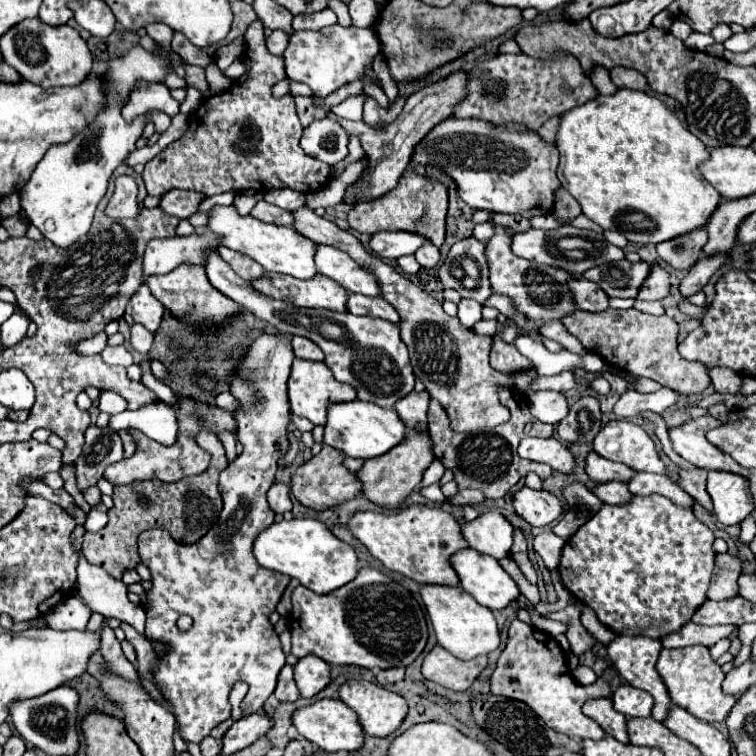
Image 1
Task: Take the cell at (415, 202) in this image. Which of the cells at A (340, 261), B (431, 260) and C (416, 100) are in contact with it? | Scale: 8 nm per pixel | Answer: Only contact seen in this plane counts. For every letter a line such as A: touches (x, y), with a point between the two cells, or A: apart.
A: apart
B: touches (433, 244)
C: touches (387, 192)

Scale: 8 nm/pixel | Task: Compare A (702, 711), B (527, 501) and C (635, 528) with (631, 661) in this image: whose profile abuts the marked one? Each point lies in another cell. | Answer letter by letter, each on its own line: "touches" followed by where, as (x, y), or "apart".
A: touches (662, 679)
B: apart
C: touches (640, 635)

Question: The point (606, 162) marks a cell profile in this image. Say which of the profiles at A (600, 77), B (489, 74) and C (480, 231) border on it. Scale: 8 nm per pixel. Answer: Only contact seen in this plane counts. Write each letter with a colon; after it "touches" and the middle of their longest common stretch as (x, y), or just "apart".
A: touches (609, 94)
B: touches (580, 105)
C: apart

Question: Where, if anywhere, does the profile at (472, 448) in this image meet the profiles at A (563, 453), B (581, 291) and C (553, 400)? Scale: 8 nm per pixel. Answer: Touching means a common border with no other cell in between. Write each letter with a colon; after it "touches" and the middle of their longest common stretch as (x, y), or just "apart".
A: touches (533, 460)
B: apart
C: touches (535, 416)

